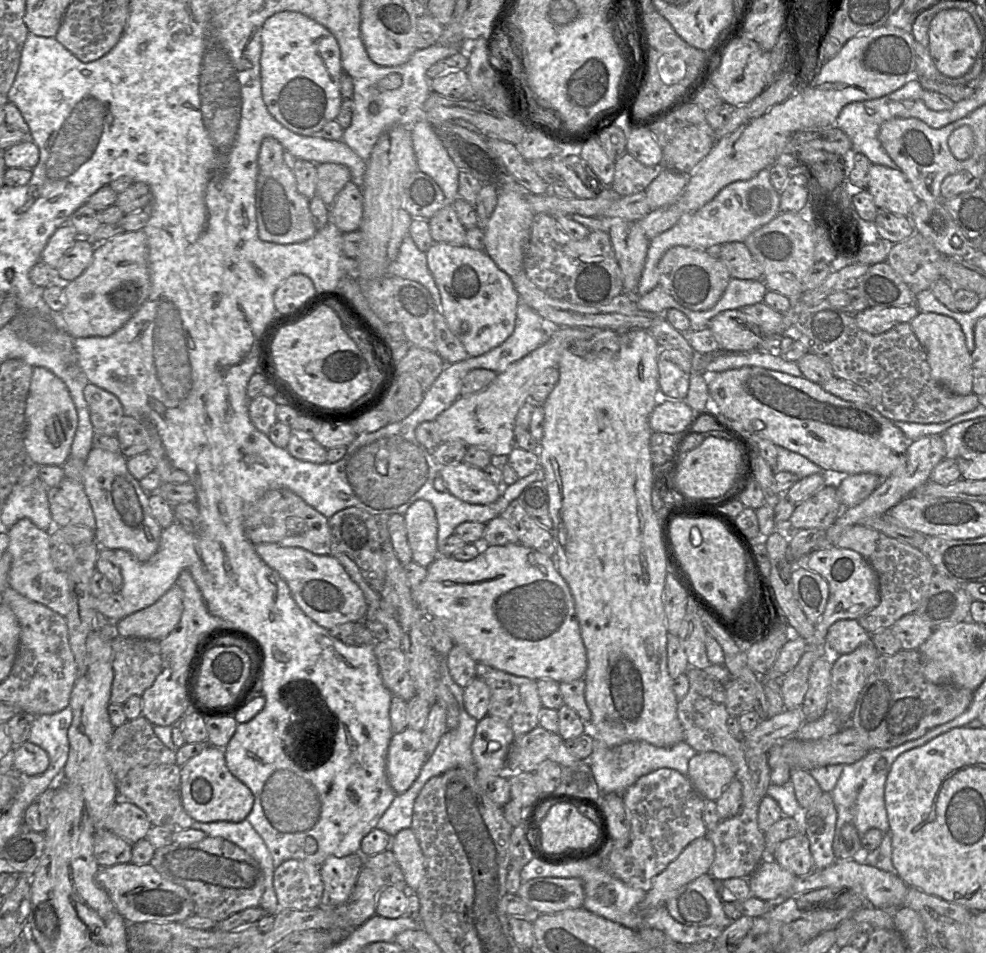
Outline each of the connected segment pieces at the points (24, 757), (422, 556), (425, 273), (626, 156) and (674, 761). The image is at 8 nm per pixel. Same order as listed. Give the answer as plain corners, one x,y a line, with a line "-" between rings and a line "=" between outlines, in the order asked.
27,740
13,748
6,764
19,776
33,776
45,772
50,759
42,747
=
416,500
403,515
412,560
428,567
438,556
438,523
432,504
=
409,235
403,239
399,253
387,267
385,275
398,276
422,284
430,292
436,311
442,313
440,291
428,269
426,253
417,248
=
626,151
615,161
615,173
611,187
620,196
645,192
663,169
661,164
646,166
=
594,738
594,749
588,762
602,795
608,793
622,795
640,777
661,768
674,769
688,776
689,761
696,754
697,752
685,742
670,747
658,747
645,741
631,741
608,747

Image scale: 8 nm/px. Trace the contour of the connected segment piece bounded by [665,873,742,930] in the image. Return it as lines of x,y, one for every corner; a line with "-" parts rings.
707,873
678,889
667,901
671,917
684,925
694,927
715,926
725,929
740,912
734,903
719,899
720,882

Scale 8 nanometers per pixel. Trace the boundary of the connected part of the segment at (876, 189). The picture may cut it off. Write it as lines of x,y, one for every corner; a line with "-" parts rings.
872,164
866,188
878,208
909,217
920,201
909,179
900,169

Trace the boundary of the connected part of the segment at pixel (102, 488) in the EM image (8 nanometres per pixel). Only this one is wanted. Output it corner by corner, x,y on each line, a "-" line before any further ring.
93,447
85,459
83,487
95,516
95,541
100,549
123,549
141,562
149,560
159,547
163,529
151,513
149,494
129,472
121,452

